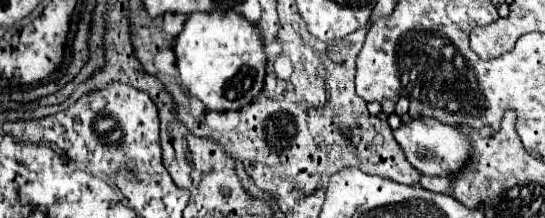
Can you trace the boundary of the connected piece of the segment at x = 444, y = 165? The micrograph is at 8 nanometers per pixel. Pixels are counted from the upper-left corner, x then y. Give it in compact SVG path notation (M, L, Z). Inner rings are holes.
M416 118L408 124L400 124L400 128L396 128L394 138L398 142L398 146L402 148L402 152L406 154L406 160L420 172L426 176L450 176L454 174L454 170L458 172L464 162L468 160L466 154L470 152L470 142L466 142L466 138L454 130L454 126L442 124L434 118Z

